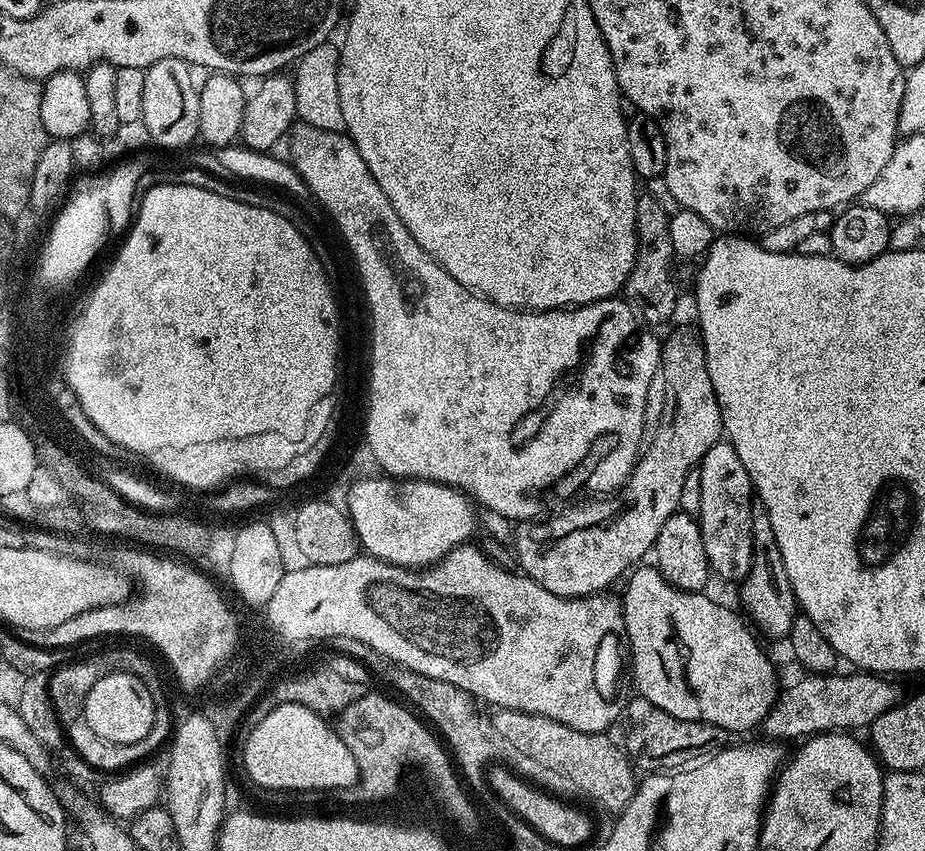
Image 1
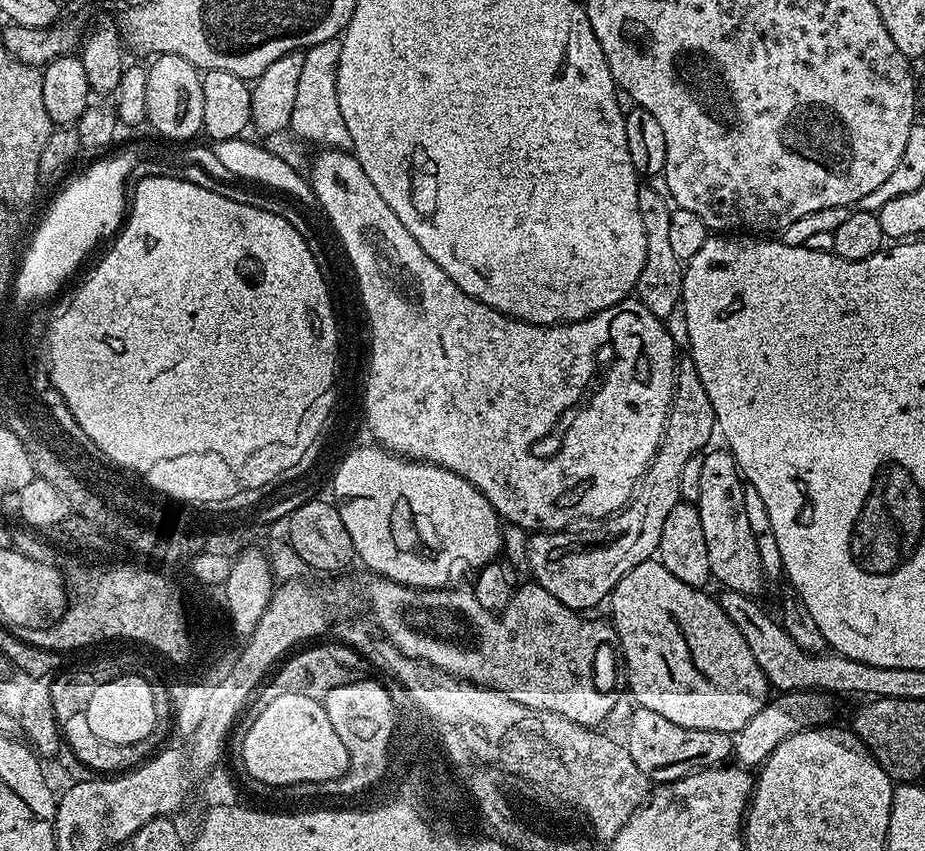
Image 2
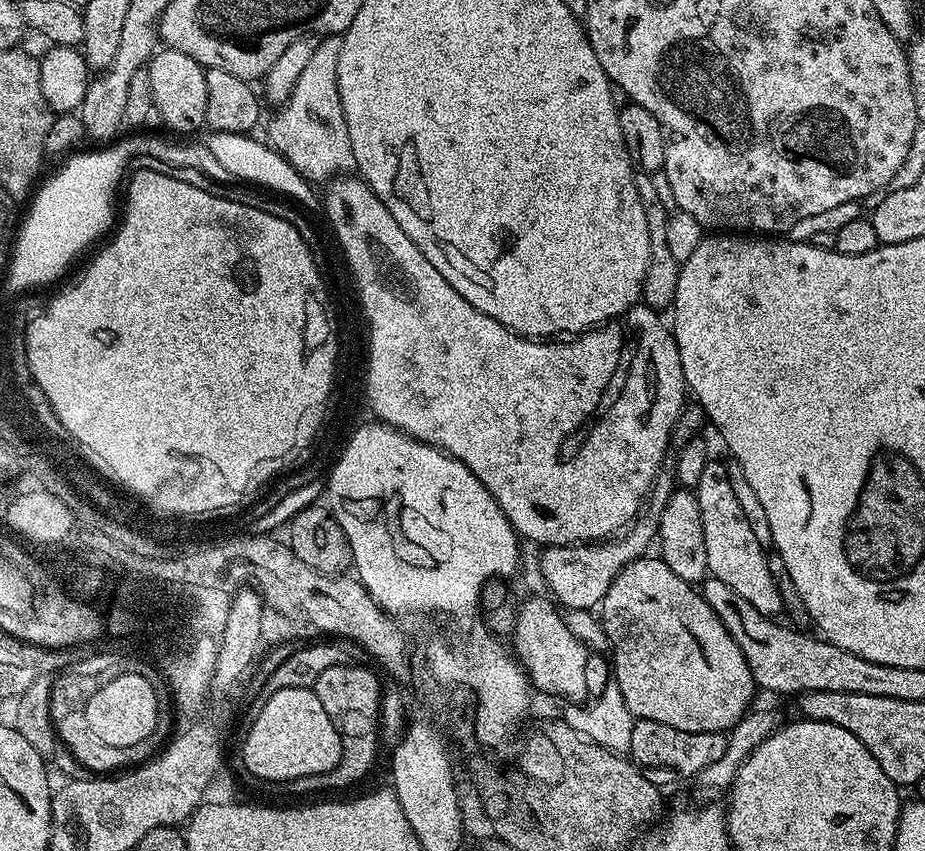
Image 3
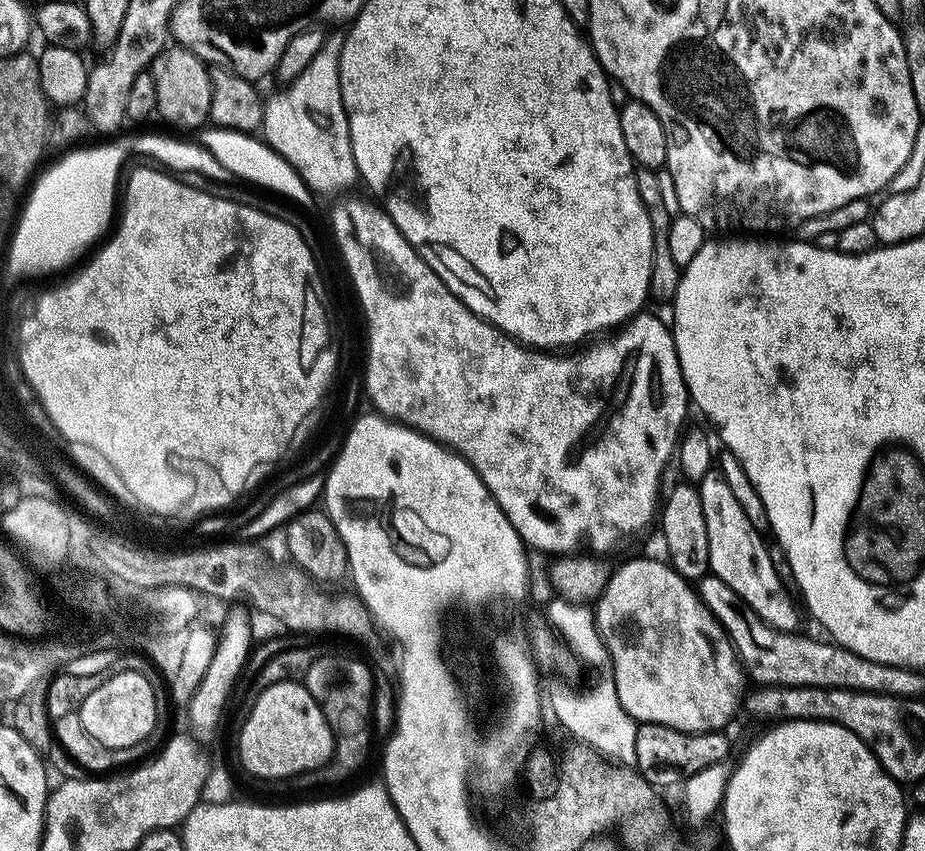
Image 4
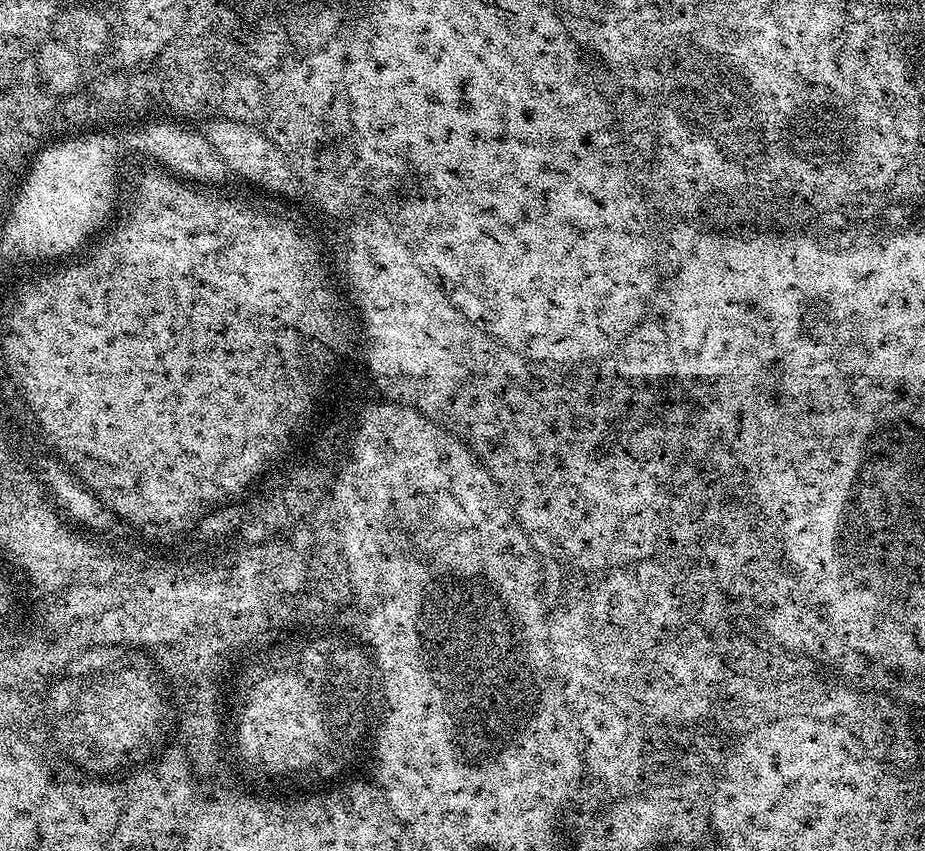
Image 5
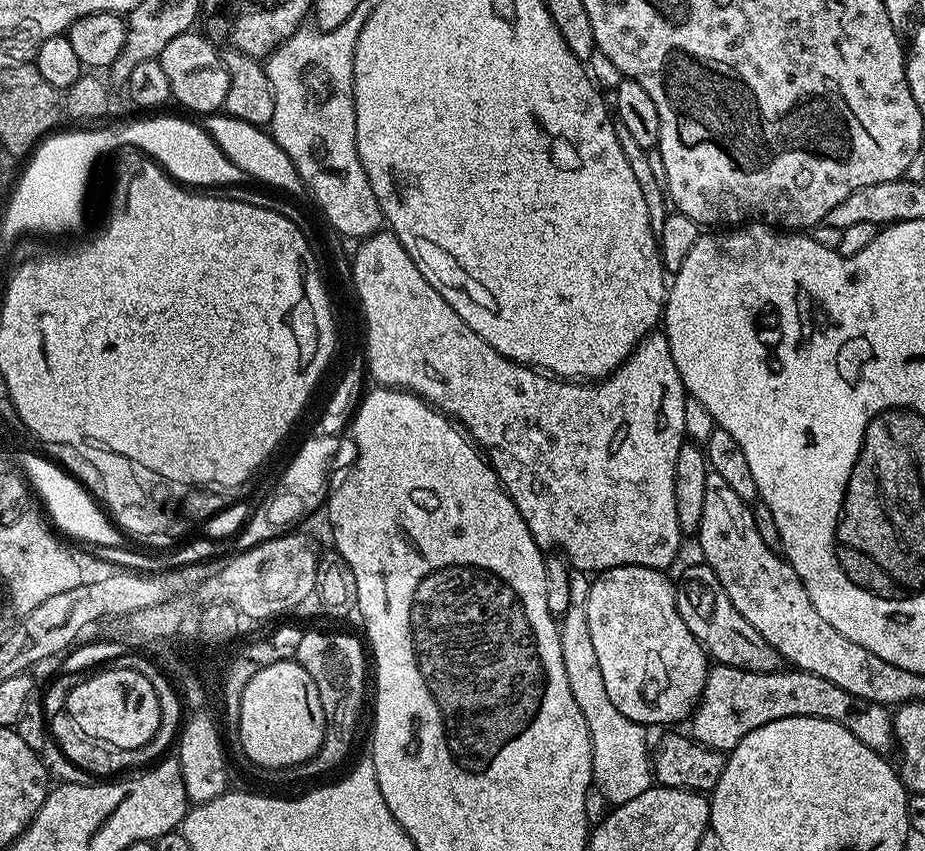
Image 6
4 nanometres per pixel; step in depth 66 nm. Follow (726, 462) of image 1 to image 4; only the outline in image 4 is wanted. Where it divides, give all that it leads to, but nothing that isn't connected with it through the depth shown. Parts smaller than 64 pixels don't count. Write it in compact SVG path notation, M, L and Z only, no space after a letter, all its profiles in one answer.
M719 471L707 472L698 481L698 487L702 498L702 514L706 514L706 534L710 541L708 566L711 575L722 578L722 582L726 582L726 586L730 586L730 590L734 590L734 594L738 594L741 602L750 610L754 610L754 614L758 614L758 618L762 618L762 622L766 622L780 632L795 633L799 629L797 627L800 624L801 609L798 604L798 609L796 609L796 604L792 601L791 594L788 593L791 592L789 585L784 584L782 578L778 578L778 574L774 570L774 562L770 562L768 544L760 537L763 536L761 529L755 528L750 522L750 518L746 518L746 510L742 510L742 506L738 506L738 501L734 499L730 486L726 486L726 478L722 478Z

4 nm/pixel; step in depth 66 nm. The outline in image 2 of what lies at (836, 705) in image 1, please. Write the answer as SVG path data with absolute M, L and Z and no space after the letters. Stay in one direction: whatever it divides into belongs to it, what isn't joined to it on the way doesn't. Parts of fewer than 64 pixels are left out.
M815 690L806 692L781 692L773 695L768 703L742 726L742 730L734 733L732 738L732 755L735 763L739 767L749 770L755 769L763 764L766 757L775 750L786 738L794 734L804 732L807 728L818 728L828 726L832 720L832 700L831 695Z

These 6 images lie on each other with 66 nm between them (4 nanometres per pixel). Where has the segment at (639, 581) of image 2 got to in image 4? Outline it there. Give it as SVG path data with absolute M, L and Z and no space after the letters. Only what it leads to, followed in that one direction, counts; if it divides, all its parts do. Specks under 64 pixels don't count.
M663 559L660 560L626 561L617 572L615 569L609 575L603 594L594 604L595 627L609 652L609 658L612 659L612 673L614 674L614 686L618 690L618 702L622 702L626 714L630 714L632 719L640 724L661 724L683 732L719 732L727 729L726 726L731 722L736 708L738 712L738 705L741 703L742 693L745 691L745 673L740 667L740 661L736 658L736 651L733 650L728 636L724 633L724 628L712 617L712 611L700 601L697 589L684 577L679 576L672 569L671 564Z

